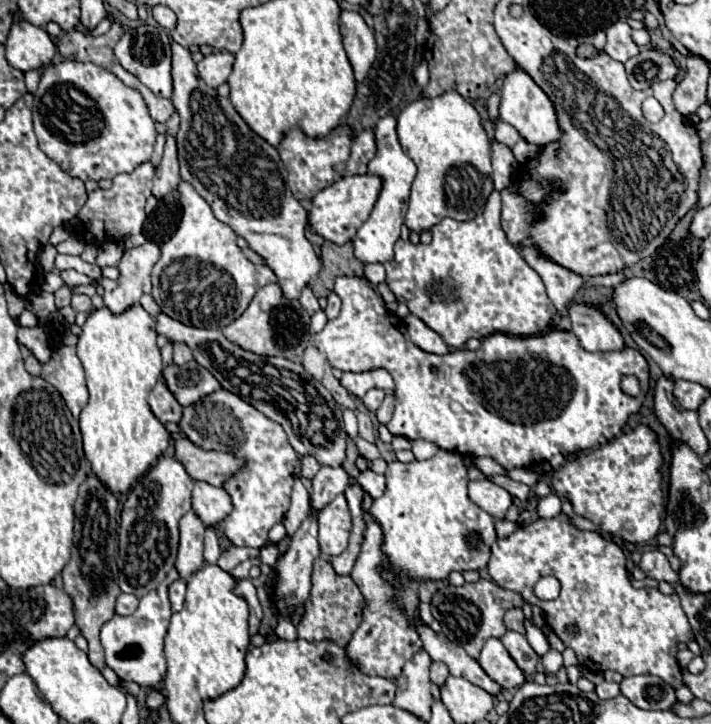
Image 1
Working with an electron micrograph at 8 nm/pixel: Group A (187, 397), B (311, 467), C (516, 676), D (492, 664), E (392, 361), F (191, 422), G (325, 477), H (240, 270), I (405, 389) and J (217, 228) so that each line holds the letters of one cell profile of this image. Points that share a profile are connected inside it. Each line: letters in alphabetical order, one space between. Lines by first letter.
A
B
C D
E I
F
G
H J

